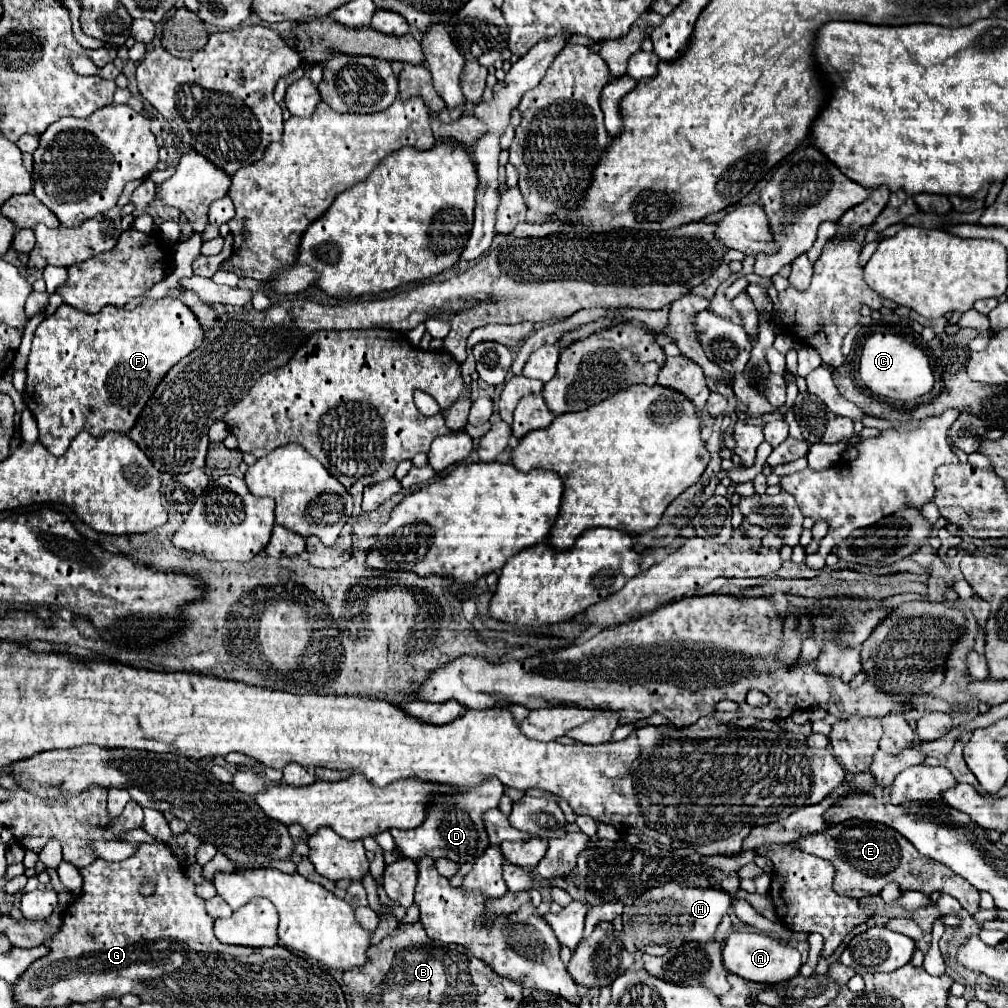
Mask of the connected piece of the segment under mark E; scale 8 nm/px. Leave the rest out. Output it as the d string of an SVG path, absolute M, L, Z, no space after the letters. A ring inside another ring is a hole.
M850 819L846 823L832 825L822 833L806 835L804 839L796 841L796 847L816 857L822 857L834 865L834 891L838 895L856 899L880 895L886 883L896 881L902 887L902 891L920 891L924 895L938 891L952 895L972 915L980 909L980 893L972 885L968 885L966 879L960 879L954 871L948 871L948 867L944 867L942 863L936 863L934 859L920 855L906 837L882 823Z

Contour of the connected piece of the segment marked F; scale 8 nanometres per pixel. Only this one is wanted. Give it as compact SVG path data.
M146 299L132 311L104 307L94 315L76 311L70 305L60 305L56 313L48 315L36 327L26 365L28 381L24 389L24 403L38 423L38 441L52 455L60 457L80 431L88 431L90 435L104 435L108 431L128 433L160 379L182 357L200 347L202 341L204 329L200 327L200 321L180 299Z

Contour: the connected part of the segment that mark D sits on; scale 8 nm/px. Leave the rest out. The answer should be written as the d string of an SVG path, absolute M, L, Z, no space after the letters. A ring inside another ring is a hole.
M486 779L482 785L470 787L470 791L464 791L456 797L448 797L448 795L438 797L432 805L428 805L428 815L420 827L410 831L400 831L400 829L390 831L398 851L402 853L402 857L408 857L414 861L418 861L424 855L430 855L434 859L444 857L456 863L468 863L478 859L484 853L484 849L488 849L490 845L484 823L482 823L482 813L498 807L502 793L504 793L504 787L498 779Z

